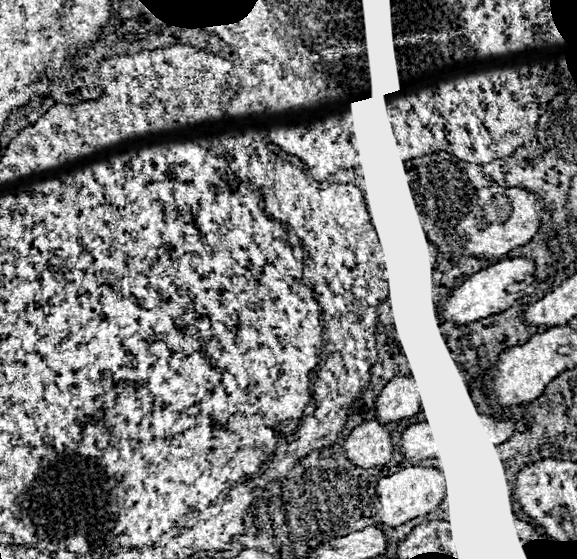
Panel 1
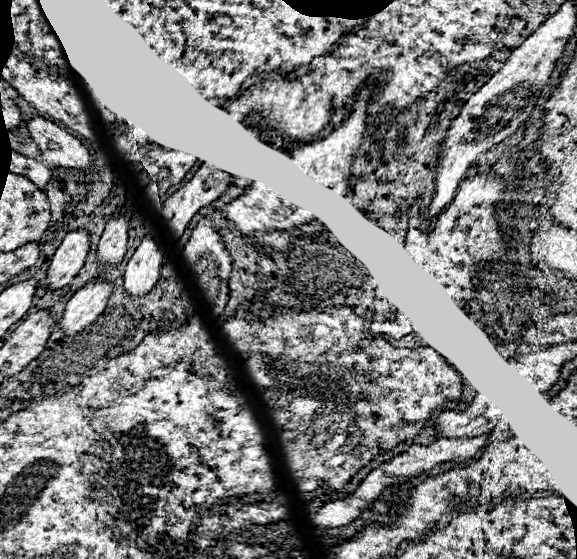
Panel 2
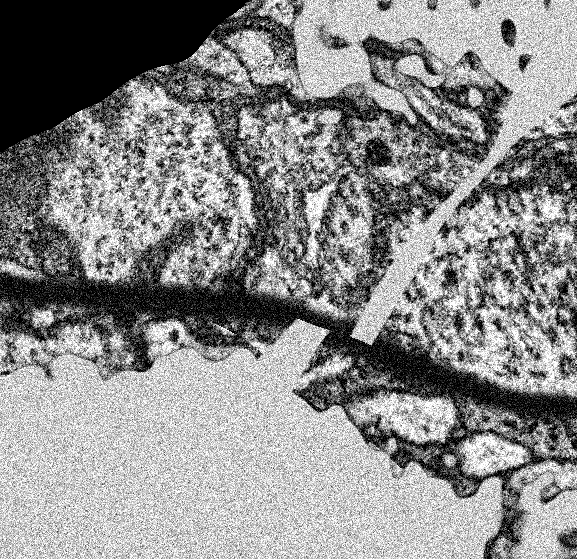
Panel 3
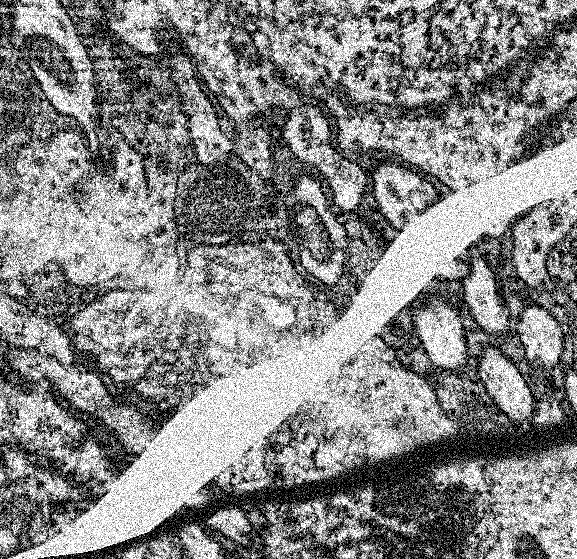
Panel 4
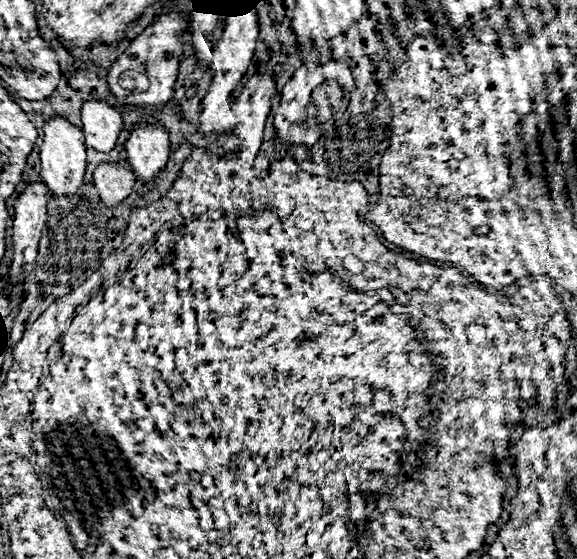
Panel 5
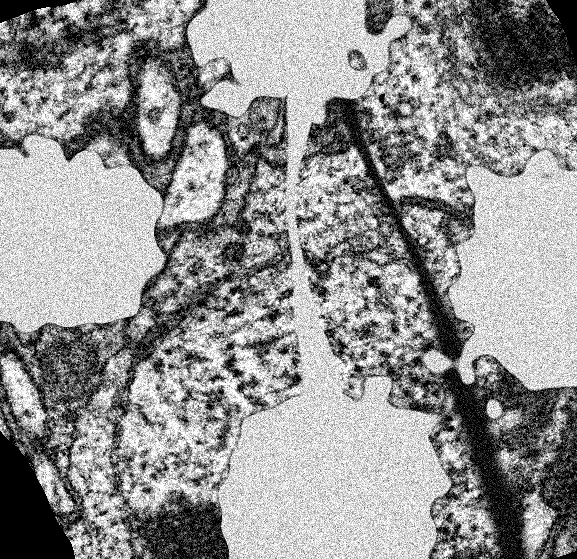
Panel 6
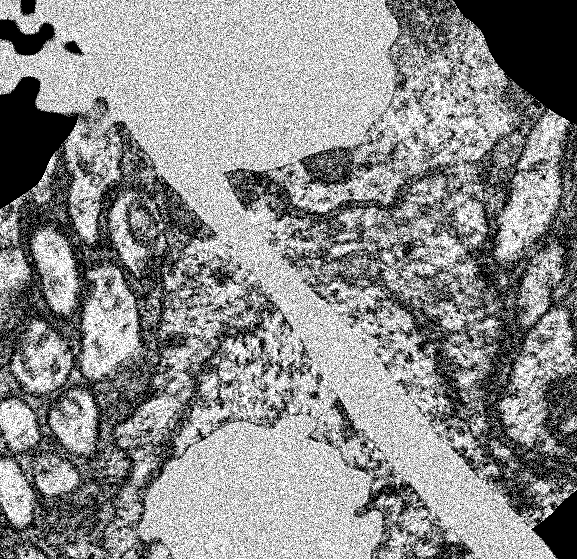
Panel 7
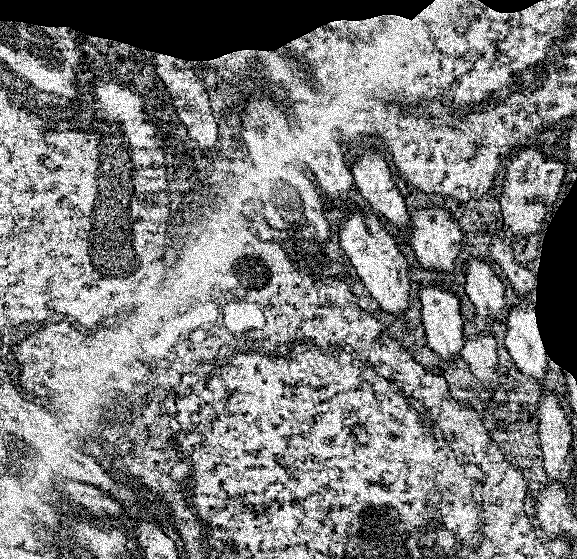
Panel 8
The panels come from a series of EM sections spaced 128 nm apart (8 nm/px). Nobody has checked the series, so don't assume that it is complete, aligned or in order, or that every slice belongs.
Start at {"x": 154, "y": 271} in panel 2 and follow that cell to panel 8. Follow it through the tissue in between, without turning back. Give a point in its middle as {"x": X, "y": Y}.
{"x": 382, "y": 268}

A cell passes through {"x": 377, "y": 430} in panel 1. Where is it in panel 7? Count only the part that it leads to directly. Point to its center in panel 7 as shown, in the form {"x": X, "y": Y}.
{"x": 56, "y": 478}

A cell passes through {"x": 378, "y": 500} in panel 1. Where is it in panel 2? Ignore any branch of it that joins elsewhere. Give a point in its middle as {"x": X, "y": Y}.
{"x": 11, "y": 303}

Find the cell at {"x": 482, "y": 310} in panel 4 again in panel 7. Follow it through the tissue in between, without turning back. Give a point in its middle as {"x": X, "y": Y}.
{"x": 41, "y": 364}

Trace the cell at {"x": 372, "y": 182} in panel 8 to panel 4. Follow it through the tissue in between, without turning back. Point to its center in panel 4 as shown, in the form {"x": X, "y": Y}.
{"x": 402, "y": 196}

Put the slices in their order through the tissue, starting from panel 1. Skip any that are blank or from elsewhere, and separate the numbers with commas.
1, 5, 6, 7, 8, 3, 4, 2

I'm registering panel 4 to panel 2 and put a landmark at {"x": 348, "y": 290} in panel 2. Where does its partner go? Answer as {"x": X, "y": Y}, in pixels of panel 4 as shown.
{"x": 206, "y": 236}

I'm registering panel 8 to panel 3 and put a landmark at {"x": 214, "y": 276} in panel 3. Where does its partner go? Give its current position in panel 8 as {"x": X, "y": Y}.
{"x": 158, "y": 259}

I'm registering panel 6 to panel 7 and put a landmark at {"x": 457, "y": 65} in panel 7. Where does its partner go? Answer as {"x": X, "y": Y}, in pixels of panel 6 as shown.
{"x": 551, "y": 101}

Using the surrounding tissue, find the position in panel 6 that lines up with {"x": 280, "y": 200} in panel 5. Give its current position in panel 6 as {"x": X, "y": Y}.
{"x": 268, "y": 192}

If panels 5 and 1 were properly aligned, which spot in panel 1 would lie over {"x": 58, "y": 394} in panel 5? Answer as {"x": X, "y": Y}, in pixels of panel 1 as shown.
{"x": 142, "y": 516}

